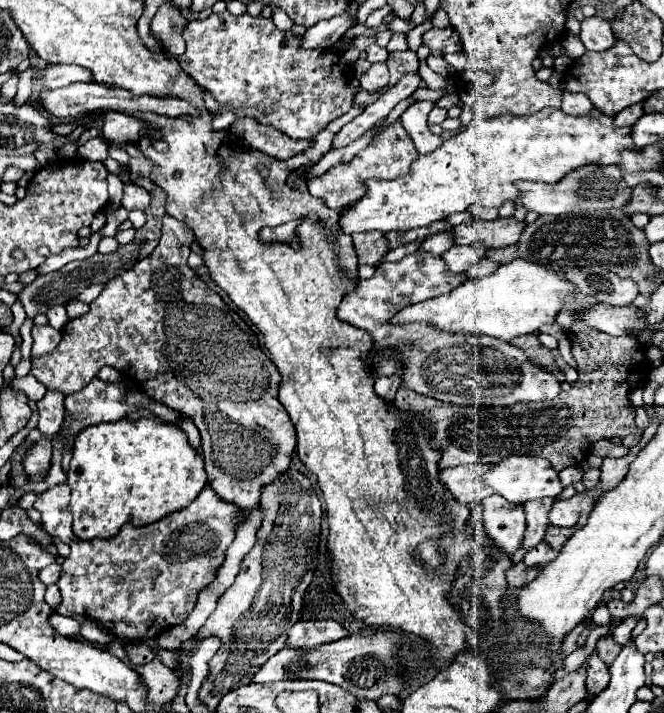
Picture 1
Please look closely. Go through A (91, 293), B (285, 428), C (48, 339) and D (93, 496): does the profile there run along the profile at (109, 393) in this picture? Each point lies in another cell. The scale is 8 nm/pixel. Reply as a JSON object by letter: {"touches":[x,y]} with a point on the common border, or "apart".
{"A":"apart","B":{"touches":[157,400]},"C":"apart","D":{"touches":[98,423]}}

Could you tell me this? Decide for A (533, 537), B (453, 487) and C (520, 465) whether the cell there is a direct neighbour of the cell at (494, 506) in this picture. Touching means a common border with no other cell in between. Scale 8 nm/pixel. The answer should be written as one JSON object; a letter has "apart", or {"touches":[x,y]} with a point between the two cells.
{"A":{"touches":[525,523]},"B":{"touches":[487,496]},"C":{"touches":[506,499]}}

